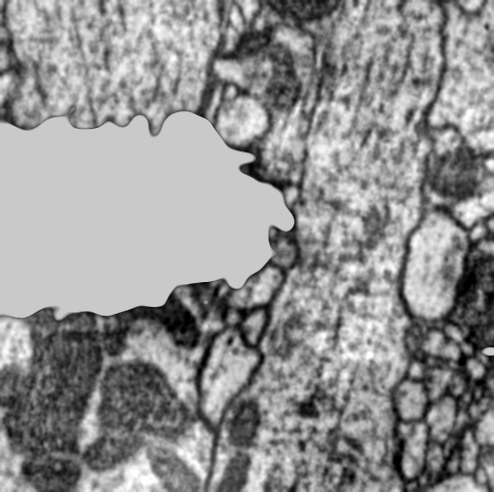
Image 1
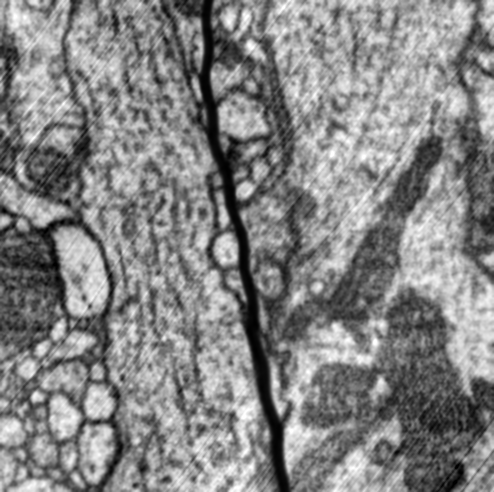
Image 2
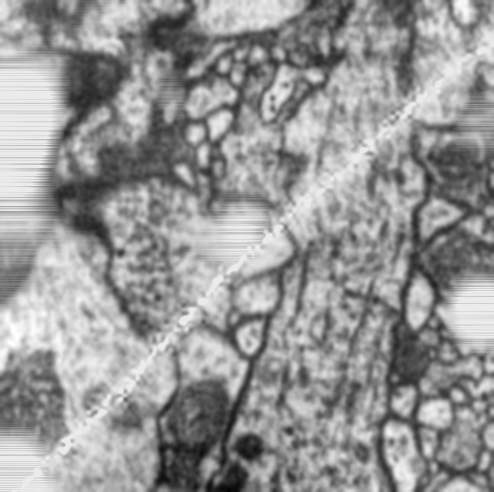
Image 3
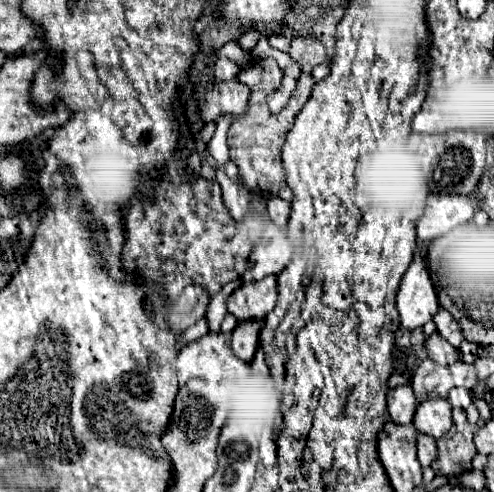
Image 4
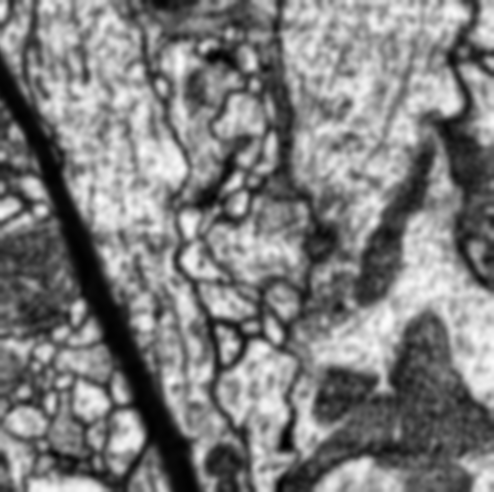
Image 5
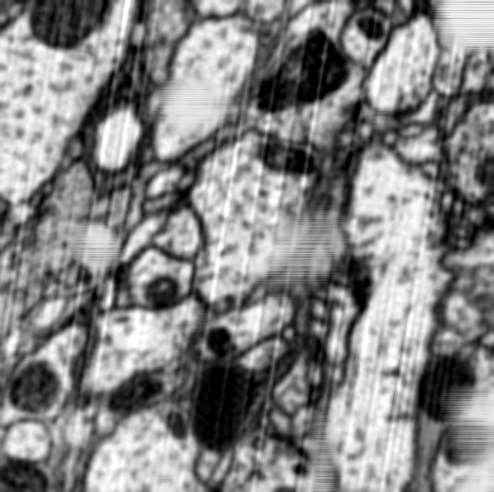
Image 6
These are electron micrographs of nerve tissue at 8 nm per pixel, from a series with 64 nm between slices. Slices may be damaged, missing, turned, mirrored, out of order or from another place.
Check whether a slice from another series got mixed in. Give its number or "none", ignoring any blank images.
6

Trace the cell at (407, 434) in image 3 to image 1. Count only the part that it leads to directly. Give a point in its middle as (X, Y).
(412, 464)

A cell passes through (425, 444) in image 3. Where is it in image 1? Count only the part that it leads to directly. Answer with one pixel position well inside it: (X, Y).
(436, 461)

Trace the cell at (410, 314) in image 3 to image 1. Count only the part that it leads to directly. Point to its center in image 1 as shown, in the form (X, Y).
(437, 267)

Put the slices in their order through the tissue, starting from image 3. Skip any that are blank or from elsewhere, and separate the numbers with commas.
3, 4, 5, 2, 1

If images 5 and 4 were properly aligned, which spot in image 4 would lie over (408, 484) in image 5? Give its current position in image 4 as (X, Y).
(69, 476)

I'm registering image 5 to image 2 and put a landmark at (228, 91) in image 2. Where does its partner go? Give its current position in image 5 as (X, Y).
(228, 97)

